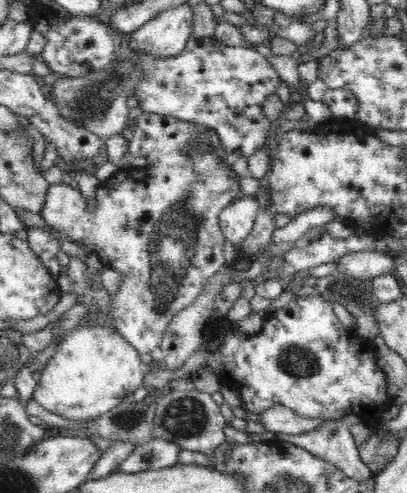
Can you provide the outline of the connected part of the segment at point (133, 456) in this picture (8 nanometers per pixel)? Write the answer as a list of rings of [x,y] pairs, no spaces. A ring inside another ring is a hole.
[[[154,439],[137,445],[126,459],[123,459],[117,471],[120,473],[138,473],[172,467],[178,464],[181,448],[168,440]]]

